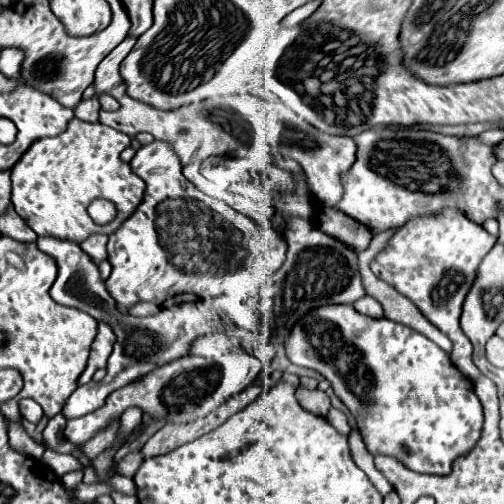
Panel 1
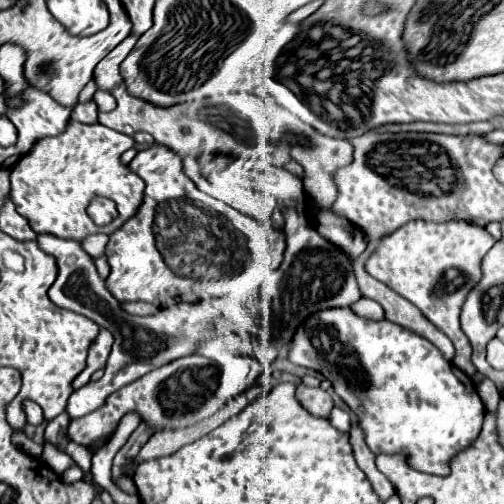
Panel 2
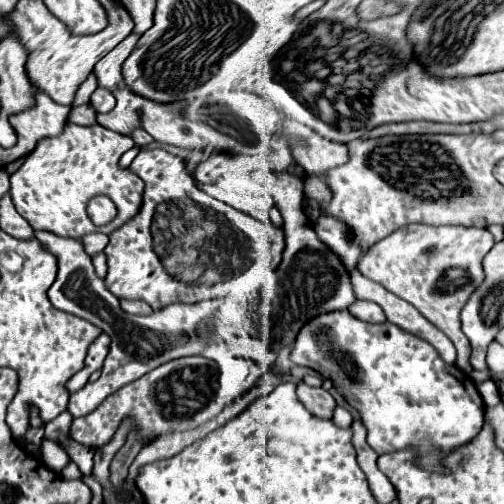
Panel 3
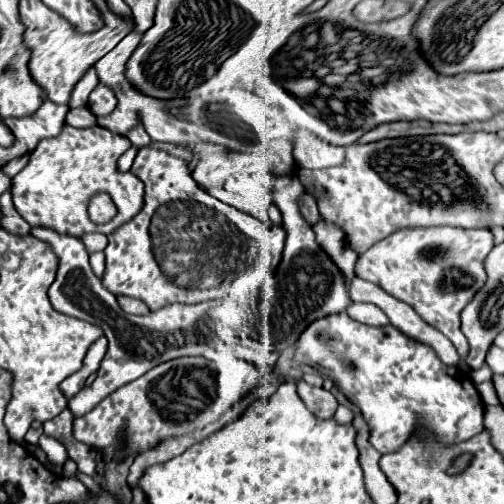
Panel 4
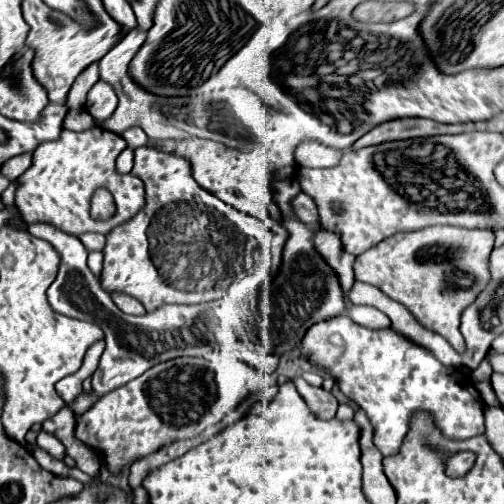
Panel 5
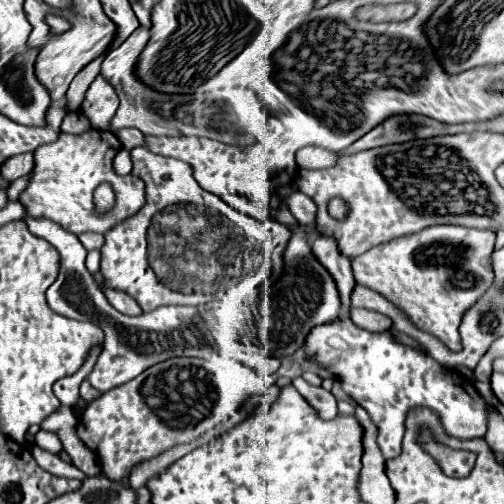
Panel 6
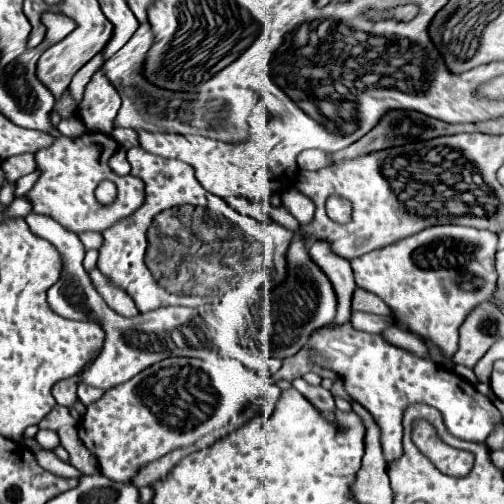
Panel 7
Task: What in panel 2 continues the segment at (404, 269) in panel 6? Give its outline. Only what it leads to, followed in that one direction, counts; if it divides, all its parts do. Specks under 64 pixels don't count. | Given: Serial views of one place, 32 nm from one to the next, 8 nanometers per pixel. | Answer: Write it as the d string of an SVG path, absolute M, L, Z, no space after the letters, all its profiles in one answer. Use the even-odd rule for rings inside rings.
M412 220L392 232L384 242L378 246L378 250L370 256L366 262L366 270L380 282L388 284L394 292L408 298L414 306L420 308L420 312L438 328L442 330L452 342L454 342L454 358L452 364L456 364L466 376L474 378L478 372L472 364L472 346L464 332L460 330L460 308L466 300L466 294L474 288L474 284L480 280L480 262L486 256L486 252L494 246L494 238L488 234L485 228L474 224L468 224L460 220L448 220L447 222L426 222L426 220Z

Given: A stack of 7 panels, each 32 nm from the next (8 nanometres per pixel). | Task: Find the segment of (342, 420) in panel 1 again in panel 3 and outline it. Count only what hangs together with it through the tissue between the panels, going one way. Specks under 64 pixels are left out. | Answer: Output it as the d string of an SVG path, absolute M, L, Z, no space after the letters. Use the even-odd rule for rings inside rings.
M338 406L338 408L334 410L332 422L334 422L338 428L350 428L350 424L352 424L352 416L350 416L348 410L344 410L344 408Z

